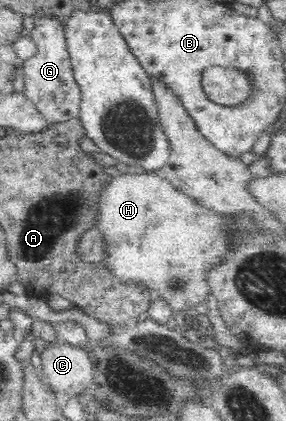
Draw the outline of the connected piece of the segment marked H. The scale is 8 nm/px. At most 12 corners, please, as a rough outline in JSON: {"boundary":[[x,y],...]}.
{"boundary":[[162,175],[102,192],[102,262],[174,311],[205,304],[230,226]]}

